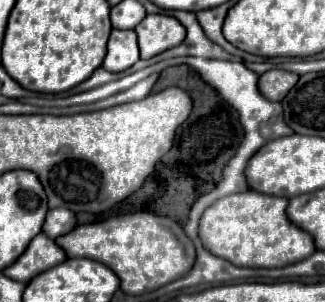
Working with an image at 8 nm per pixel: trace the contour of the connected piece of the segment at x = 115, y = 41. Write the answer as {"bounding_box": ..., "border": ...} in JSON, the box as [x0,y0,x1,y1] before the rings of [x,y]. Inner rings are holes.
{"bounding_box":[104,30,138,72],"border":[[[112,30],[108,40],[108,54],[104,58],[104,68],[108,72],[124,72],[134,62],[138,62],[138,44],[134,30]]]}

